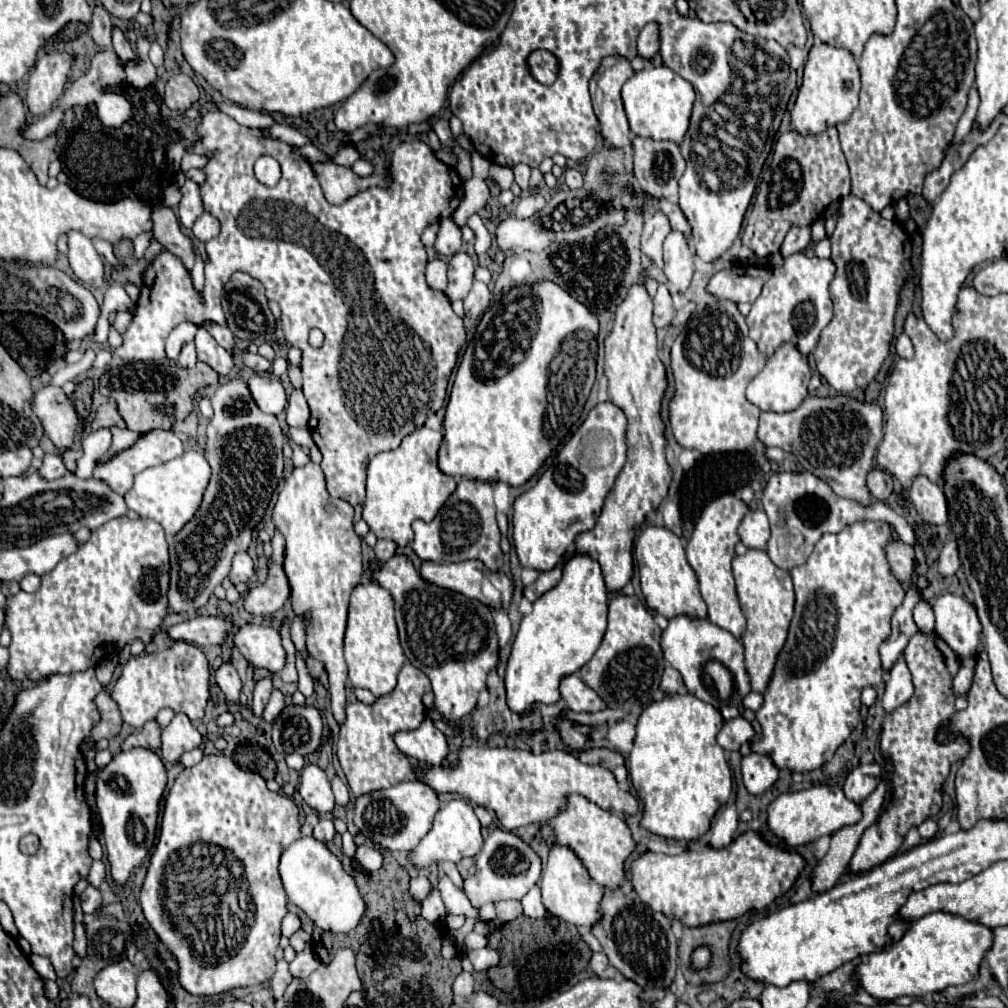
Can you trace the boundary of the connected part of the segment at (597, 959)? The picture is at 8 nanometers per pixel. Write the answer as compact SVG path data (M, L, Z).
M593 953L589 967L591 967L599 977L615 977L615 975L617 975L617 969L609 965L605 953Z

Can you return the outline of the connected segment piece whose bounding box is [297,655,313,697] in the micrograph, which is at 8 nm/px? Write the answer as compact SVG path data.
M297 655L297 671L299 671L299 691L305 695L305 697L311 697L313 695L313 681L311 681L311 677L307 675L307 669L305 669L305 665L303 665L303 661L301 661L301 657Z

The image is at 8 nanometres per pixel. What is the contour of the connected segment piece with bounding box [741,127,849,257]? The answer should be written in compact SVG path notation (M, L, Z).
M829 127L823 133L815 133L815 135L801 135L795 129L791 129L791 131L783 133L775 143L771 163L769 163L767 171L763 171L763 175L761 175L759 191L757 191L757 197L753 203L753 213L747 219L741 241L743 241L743 245L751 247L755 251L755 255L759 255L759 257L773 255L781 249L789 227L811 225L813 221L817 221L821 217L821 213L825 211L825 207L831 201L837 201L839 197L845 197L847 193L849 193L849 169L847 169L845 155L839 147L837 129Z

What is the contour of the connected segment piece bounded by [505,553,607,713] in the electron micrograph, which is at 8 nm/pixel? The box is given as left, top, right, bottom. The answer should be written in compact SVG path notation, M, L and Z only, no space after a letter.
M575 553L563 565L561 581L543 593L535 603L533 611L521 619L519 631L511 645L511 655L507 661L505 673L505 689L507 689L507 703L517 713L527 713L529 707L537 701L541 703L555 703L559 695L559 681L561 677L579 671L595 653L595 649L603 641L603 633L607 629L607 585L603 581L601 565L585 553Z

